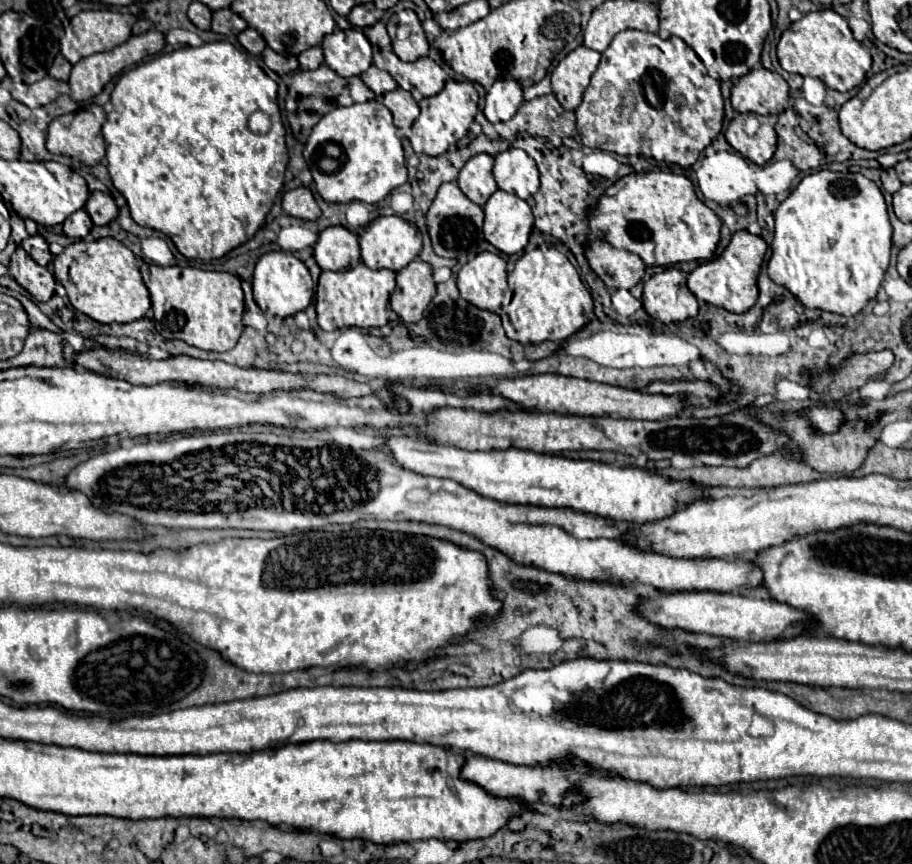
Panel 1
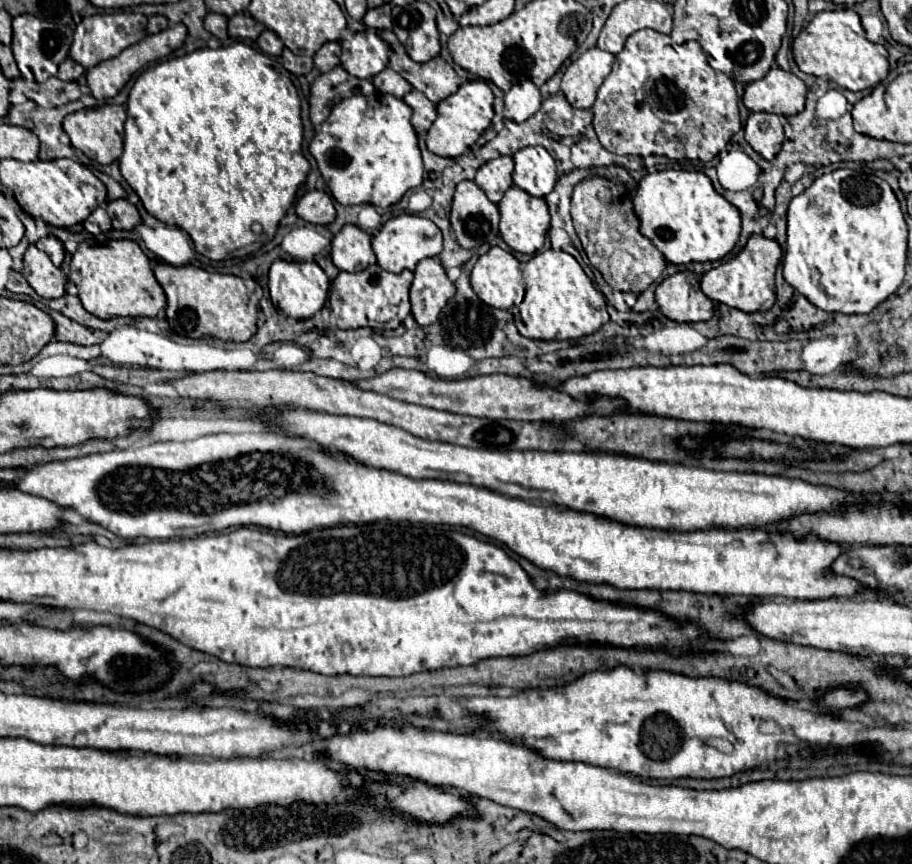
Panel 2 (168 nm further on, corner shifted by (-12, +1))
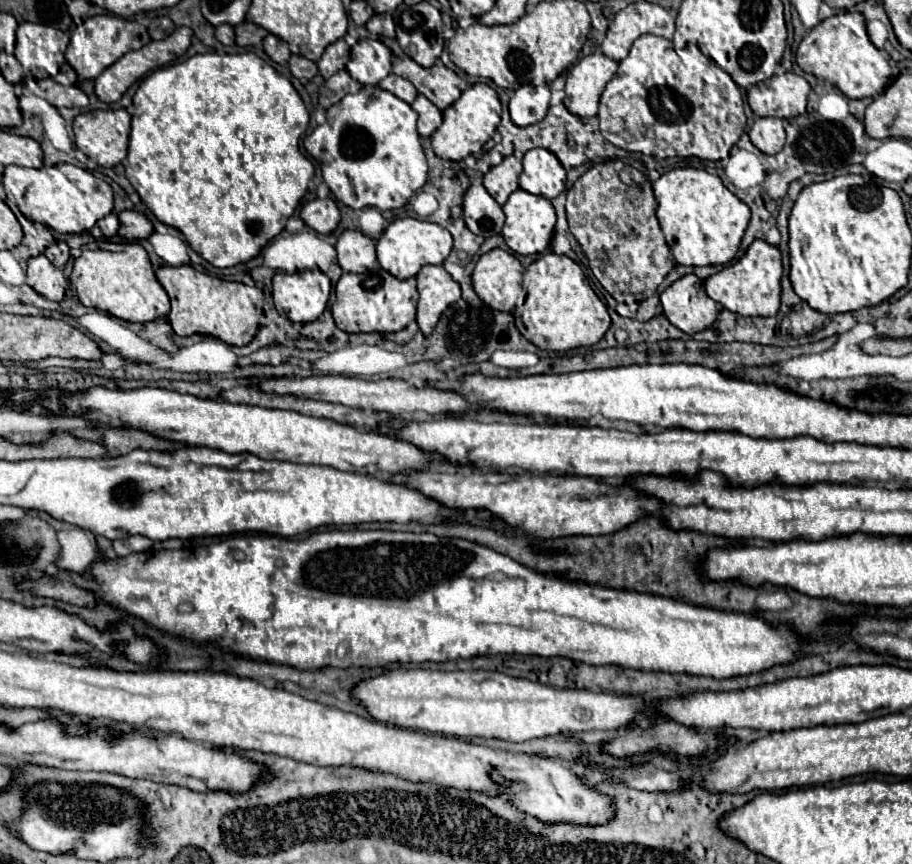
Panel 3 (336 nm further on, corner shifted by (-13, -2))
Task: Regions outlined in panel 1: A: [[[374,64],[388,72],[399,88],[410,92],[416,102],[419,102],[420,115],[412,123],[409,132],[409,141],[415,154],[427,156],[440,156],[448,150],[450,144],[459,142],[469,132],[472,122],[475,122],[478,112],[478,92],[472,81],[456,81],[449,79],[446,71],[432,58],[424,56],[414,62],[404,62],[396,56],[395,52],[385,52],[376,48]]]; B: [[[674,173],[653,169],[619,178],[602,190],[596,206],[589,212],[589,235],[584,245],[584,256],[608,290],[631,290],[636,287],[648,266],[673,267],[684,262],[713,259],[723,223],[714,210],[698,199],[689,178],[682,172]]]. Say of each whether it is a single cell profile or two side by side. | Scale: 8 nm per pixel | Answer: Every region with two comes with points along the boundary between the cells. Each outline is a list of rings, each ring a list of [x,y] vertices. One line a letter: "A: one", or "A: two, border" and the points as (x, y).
A: two, border (448, 78), (439, 91), (424, 97), (419, 102)
B: two, border (588, 238), (605, 238), (616, 247), (633, 251), (646, 266)

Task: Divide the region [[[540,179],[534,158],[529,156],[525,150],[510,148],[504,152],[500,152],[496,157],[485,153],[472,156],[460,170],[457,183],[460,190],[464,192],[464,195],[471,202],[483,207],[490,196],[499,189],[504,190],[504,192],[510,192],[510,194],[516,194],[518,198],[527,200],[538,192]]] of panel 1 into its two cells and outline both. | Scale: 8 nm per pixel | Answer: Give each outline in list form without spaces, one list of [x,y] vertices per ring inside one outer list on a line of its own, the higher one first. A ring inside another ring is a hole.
[[[510,148],[495,157],[493,176],[498,189],[527,200],[540,188],[539,171],[532,156],[525,150]]]
[[[485,153],[476,154],[467,160],[467,164],[464,164],[458,175],[457,183],[460,190],[480,207],[499,190],[493,176],[494,163],[495,157]]]

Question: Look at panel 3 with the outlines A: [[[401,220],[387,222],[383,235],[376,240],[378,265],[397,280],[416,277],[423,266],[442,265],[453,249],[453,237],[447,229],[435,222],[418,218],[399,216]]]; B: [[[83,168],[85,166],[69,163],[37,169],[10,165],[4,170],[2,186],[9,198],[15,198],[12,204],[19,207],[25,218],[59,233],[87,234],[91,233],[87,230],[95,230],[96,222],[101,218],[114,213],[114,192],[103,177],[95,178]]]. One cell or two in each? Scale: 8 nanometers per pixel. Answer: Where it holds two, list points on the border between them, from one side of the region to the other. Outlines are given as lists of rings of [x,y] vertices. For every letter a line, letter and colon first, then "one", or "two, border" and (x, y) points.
A: one
B: one

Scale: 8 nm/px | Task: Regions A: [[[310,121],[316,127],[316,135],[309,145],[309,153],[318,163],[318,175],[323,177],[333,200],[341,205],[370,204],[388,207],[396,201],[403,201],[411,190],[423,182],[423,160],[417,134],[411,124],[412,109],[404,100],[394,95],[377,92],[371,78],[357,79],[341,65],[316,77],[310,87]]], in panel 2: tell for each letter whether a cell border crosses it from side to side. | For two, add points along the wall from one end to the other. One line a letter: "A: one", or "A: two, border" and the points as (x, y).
A: two, border (376, 92), (367, 95), (356, 94), (342, 98), (331, 109), (328, 116), (316, 127)

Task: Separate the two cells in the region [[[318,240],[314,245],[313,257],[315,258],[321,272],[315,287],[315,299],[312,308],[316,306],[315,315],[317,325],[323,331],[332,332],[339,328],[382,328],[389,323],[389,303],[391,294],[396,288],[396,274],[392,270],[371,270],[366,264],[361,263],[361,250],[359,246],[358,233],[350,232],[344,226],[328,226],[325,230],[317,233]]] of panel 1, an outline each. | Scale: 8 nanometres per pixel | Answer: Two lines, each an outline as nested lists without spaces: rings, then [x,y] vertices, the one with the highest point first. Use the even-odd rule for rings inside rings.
[[[328,226],[317,233],[313,257],[323,271],[342,272],[361,264],[358,233],[344,226]]]
[[[361,263],[348,271],[323,271],[316,283],[315,299],[317,325],[323,331],[332,332],[339,328],[382,328],[389,323],[389,303],[396,288],[396,274],[392,270],[371,270]]]

